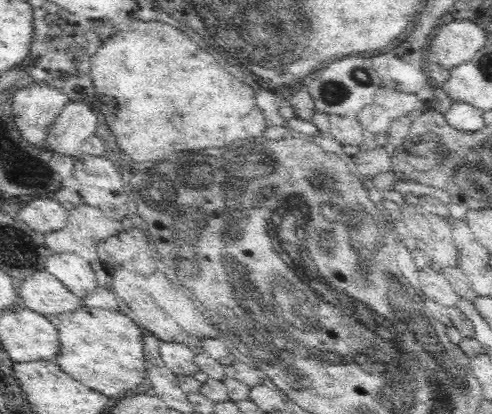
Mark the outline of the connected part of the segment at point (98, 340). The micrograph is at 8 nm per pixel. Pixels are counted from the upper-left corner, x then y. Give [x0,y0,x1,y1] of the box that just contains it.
[57,308,144,397]

